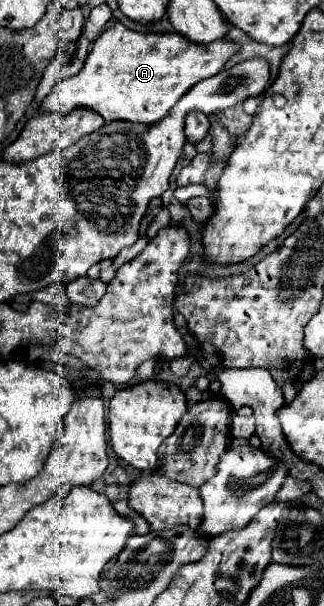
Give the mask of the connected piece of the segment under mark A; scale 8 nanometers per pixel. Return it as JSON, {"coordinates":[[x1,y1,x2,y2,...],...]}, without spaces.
{"coordinates":[[116,21,96,39,82,71,76,77,60,81,44,99,40,111,64,115,74,107,88,107,100,113,106,121,124,119,136,123,156,123,192,85,220,73,226,61,238,51,240,45,226,39,200,45,176,31,138,33]]}

